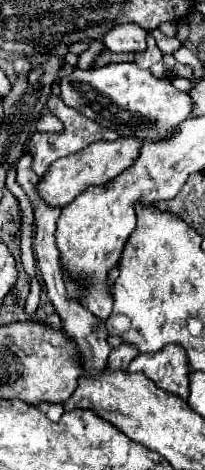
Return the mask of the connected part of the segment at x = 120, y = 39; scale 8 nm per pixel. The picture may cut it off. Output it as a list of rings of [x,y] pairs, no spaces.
[[[116,25],[102,37],[102,45],[114,53],[138,53],[146,49],[146,31],[140,25]]]

